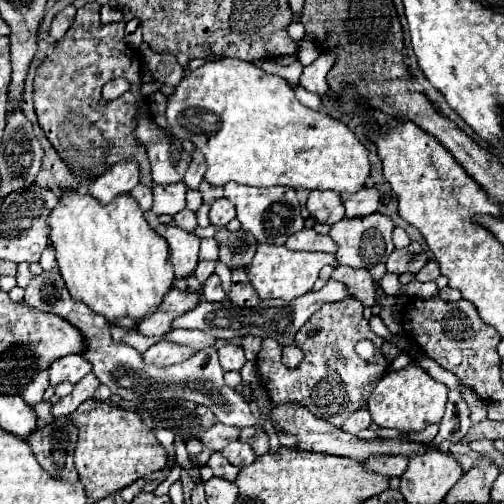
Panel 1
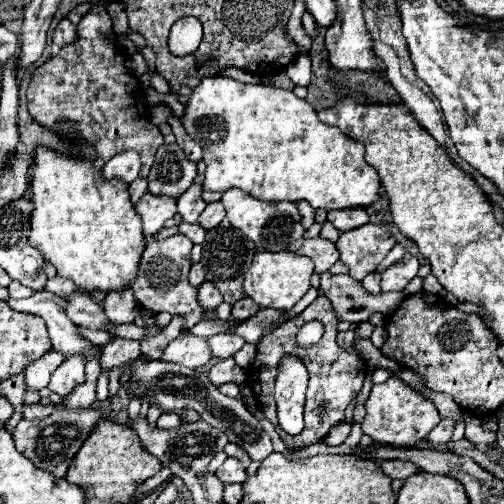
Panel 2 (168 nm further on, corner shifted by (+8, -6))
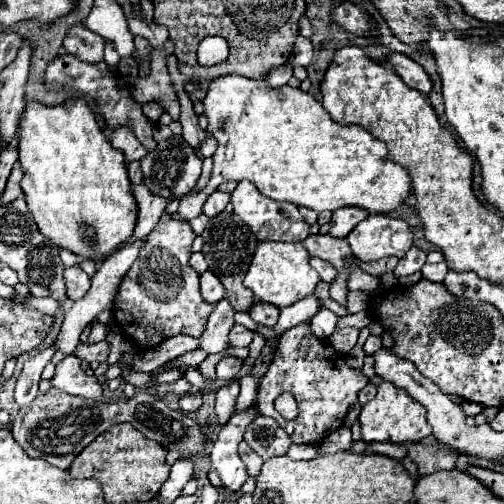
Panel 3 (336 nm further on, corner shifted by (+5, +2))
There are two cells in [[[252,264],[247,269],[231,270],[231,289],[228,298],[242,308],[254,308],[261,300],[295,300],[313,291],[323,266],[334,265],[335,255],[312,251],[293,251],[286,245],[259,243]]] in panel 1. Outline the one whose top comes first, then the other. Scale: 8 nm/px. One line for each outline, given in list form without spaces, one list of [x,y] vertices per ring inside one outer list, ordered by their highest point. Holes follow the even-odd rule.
[[[259,243],[252,264],[247,268],[247,276],[261,300],[295,300],[313,291],[318,273],[323,266],[334,265],[335,255],[312,251],[293,251],[286,245]]]
[[[239,268],[231,270],[231,289],[228,298],[231,302],[242,308],[254,308],[258,306],[261,299],[256,293],[247,276],[247,269]]]

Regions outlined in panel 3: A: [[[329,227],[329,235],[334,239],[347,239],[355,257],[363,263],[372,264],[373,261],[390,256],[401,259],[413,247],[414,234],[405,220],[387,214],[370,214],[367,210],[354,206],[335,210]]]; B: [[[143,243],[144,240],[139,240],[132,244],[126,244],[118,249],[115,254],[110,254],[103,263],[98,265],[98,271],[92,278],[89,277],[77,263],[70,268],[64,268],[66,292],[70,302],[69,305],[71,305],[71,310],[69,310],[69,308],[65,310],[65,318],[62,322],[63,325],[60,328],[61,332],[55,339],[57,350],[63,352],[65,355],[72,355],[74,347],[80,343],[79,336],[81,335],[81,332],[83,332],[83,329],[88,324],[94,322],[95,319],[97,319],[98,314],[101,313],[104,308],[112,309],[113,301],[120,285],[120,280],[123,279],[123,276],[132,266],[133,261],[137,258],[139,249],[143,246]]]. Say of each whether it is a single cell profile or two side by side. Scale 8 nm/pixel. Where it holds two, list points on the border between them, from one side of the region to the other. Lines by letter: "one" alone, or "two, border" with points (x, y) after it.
A: two, border (370, 214), (357, 225), (346, 238)
B: two, border (92, 278), (89, 289), (84, 296), (70, 302)

